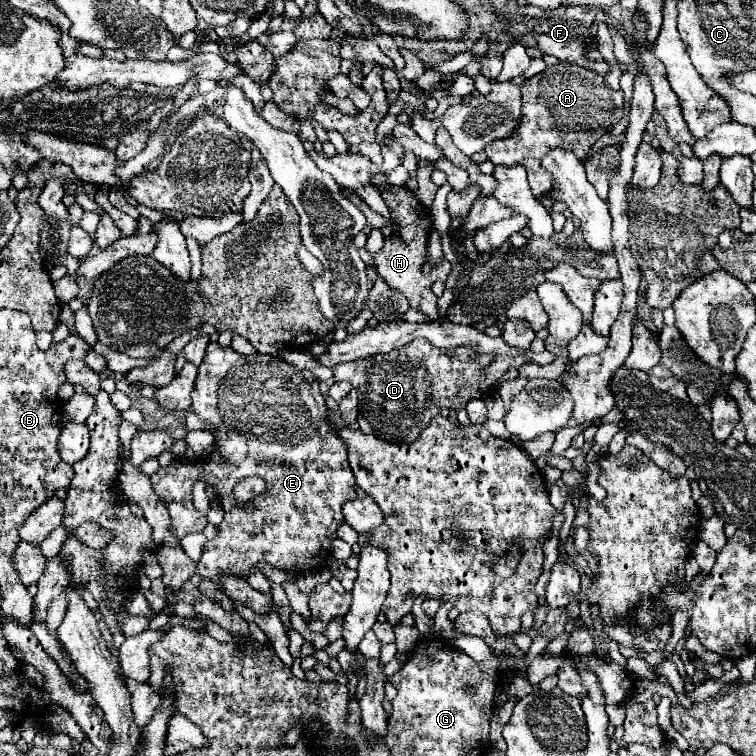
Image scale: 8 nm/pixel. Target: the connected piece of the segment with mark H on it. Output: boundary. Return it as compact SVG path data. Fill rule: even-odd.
M394 185L394 191L390 191L390 195L382 195L382 199L386 201L388 209L390 209L390 221L378 213L374 213L372 209L366 207L366 203L362 203L354 191L346 191L346 196L364 215L366 215L367 224L373 228L390 227L390 223L396 223L398 229L400 229L400 235L392 235L386 243L384 243L384 249L374 255L374 265L378 269L378 275L396 291L404 293L406 299L410 301L410 307L424 313L428 319L440 319L440 313L438 313L438 297L432 293L432 283L436 279L446 279L448 271L452 269L452 265L444 259L442 263L438 263L432 273L428 275L422 275L422 265L424 265L424 255L426 255L426 241L428 241L428 233L430 233L430 227L432 227L432 215L430 211L416 199L416 195L404 187L396 187Z

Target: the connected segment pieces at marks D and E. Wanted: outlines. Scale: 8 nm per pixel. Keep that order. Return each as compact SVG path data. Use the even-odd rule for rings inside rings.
M414 339L414 343L408 343L398 351L340 363L334 367L334 379L348 381L358 389L358 425L362 433L378 435L388 443L410 443L444 407L464 409L470 399L484 397L484 391L492 391L510 365L518 369L524 363L524 355L484 355L470 347L438 349L426 339Z
M210 343L204 361L198 367L192 409L200 419L212 425L212 435L216 439L214 451L208 457L198 457L192 461L172 461L150 475L150 483L154 493L166 505L172 521L170 531L178 539L188 533L202 531L208 523L206 517L194 509L192 485L196 485L196 481L204 481L220 497L224 521L218 527L218 537L206 541L204 555L198 561L198 573L214 581L224 571L246 577L250 567L256 567L258 561L266 561L276 569L292 573L306 573L327 564L332 541L326 541L326 537L334 539L336 529L344 523L342 505L356 499L356 479L348 463L348 445L330 427L328 407L318 389L318 381L306 381L298 367L280 357L264 353L240 355L230 347ZM246 475L262 475L266 481L266 491L244 511L238 511L230 491L238 479Z

